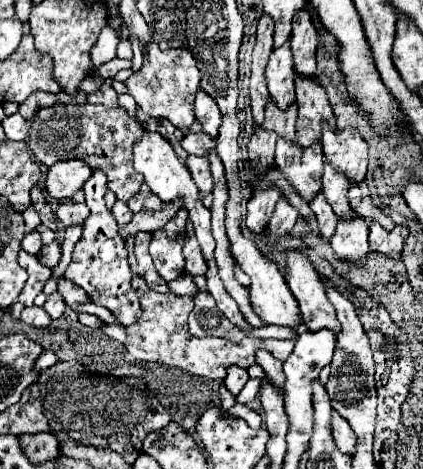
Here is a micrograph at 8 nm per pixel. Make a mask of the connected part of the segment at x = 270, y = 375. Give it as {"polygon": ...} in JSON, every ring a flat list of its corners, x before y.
{"polygon":[[257,351,257,363,265,369,265,379,273,381,273,385,277,385,279,389,281,389,281,385,285,385,285,377,281,373,283,361,275,359,269,351]]}

